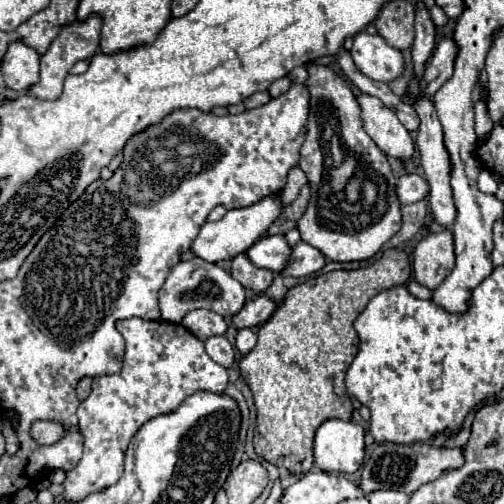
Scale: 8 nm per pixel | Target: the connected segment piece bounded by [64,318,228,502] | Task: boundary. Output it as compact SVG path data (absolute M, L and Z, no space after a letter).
M118 320L118 332L126 340L122 370L112 376L98 376L92 394L78 406L78 430L84 436L84 454L78 466L66 472L64 498L78 502L92 492L116 484L124 470L124 452L140 426L160 414L174 412L196 392L222 394L228 386L228 372L204 352L204 342L182 324L164 320Z

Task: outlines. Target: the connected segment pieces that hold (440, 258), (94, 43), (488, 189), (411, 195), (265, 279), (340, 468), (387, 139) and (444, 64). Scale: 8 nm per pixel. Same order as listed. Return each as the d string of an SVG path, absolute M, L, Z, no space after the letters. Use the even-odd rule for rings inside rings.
M444 228L442 232L428 234L414 248L414 278L434 290L454 266L454 240L452 232Z
M90 16L86 22L74 20L72 24L64 26L58 38L50 44L48 52L40 58L40 82L30 88L30 94L42 100L58 100L64 88L64 78L68 70L78 62L78 60L88 60L98 52L98 40L100 40L100 28L102 20L98 16Z
M484 168L482 172L480 172L480 176L478 176L478 188L484 192L484 194L496 194L496 190L498 190L498 184L496 184L496 180L492 178L492 174Z
M404 174L398 178L398 198L402 204L412 204L424 200L430 192L430 184L426 178L418 174Z
M238 254L232 260L232 276L254 294L262 294L274 280L274 272L254 266L246 254Z
M326 420L316 430L314 462L324 472L352 474L366 456L364 428L352 420Z
M368 94L358 96L358 102L362 108L364 130L376 142L376 146L386 156L410 162L414 156L414 140L396 118L396 112Z
M448 34L438 42L436 52L434 52L432 60L428 62L428 70L424 72L424 90L428 90L430 98L436 94L436 90L444 82L448 82L452 78L456 56L458 56L458 46L456 46L452 34Z

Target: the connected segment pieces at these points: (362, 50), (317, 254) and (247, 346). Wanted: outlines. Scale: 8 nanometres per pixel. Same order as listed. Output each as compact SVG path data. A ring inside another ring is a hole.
M356 34L350 56L364 76L378 82L390 82L404 70L402 52L388 46L380 34Z
M298 242L292 248L292 258L288 266L282 270L282 276L312 276L320 272L324 264L326 264L326 258L318 248L306 242Z
M244 328L236 336L236 348L240 354L248 354L256 346L256 334L250 328Z

